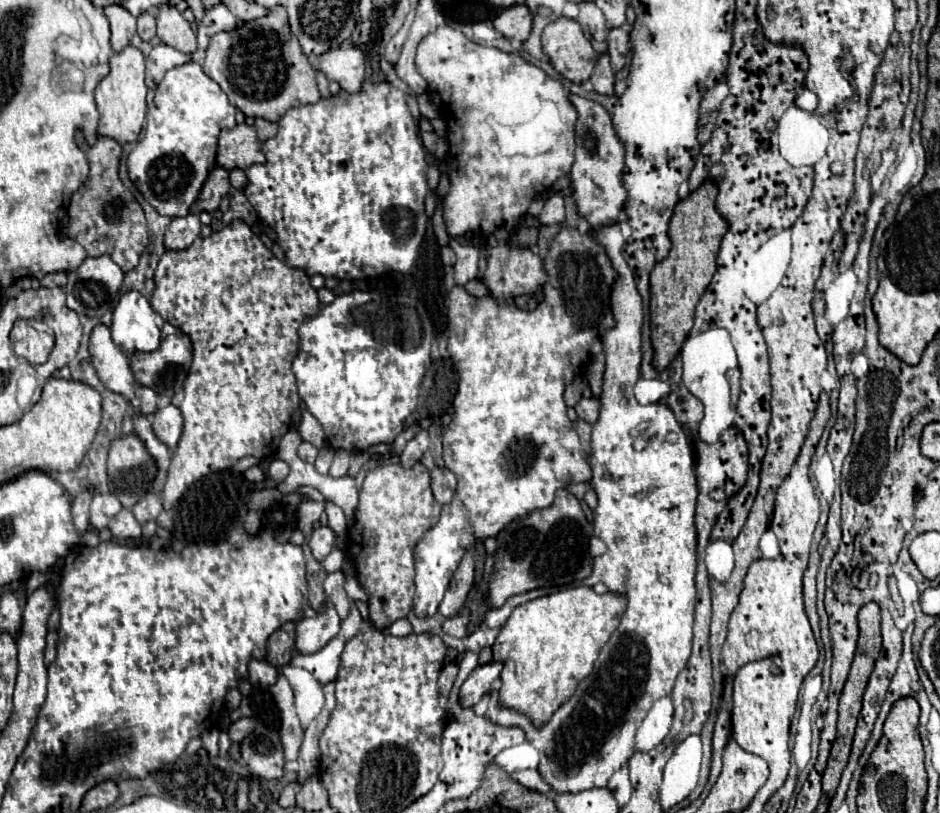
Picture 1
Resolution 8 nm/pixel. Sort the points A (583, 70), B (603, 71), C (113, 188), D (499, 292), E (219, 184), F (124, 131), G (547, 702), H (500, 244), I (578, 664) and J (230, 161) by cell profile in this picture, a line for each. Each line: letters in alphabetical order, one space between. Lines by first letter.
A
B
C
D H
E
F
G I
J

